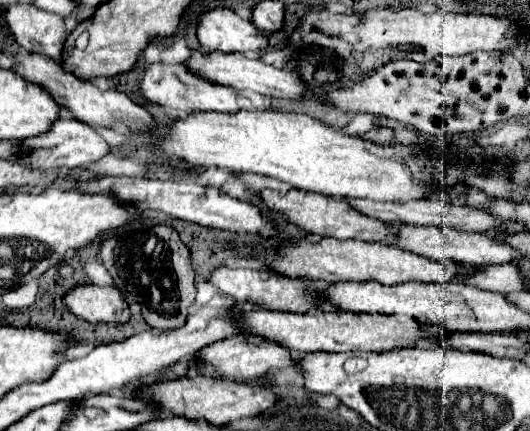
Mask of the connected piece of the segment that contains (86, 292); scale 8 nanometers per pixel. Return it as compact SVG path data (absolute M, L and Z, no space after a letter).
M81 284L63 296L63 304L71 314L87 322L127 322L129 308L121 292L113 286Z

